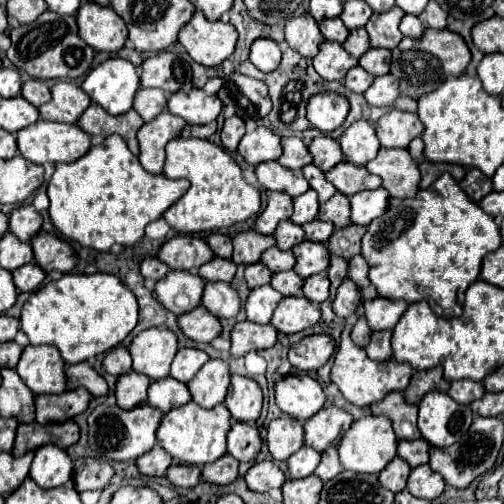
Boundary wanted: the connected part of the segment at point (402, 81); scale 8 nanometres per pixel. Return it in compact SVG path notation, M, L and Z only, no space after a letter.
M425 30L421 38L403 38L397 48L391 50L391 72L399 80L401 96L421 98L427 92L439 88L447 78L461 76L471 62L471 52L465 40L451 30Z

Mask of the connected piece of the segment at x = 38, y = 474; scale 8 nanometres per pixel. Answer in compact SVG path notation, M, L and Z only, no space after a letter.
M45 444L43 448L35 450L35 458L29 470L29 476L41 488L57 488L71 480L73 460L67 452L55 444Z

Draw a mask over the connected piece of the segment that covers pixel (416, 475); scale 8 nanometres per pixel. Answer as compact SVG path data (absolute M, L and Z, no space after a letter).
M427 464L413 468L407 478L407 490L417 498L433 500L443 492L443 488L445 488L443 476L433 472Z

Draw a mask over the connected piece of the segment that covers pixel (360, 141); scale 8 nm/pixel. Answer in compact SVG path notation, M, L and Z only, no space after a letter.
M365 120L351 124L339 138L343 156L347 162L355 166L365 166L379 152L379 140L375 136L375 128Z

